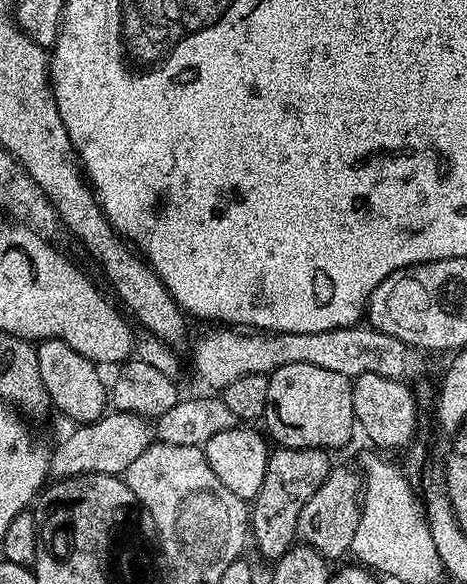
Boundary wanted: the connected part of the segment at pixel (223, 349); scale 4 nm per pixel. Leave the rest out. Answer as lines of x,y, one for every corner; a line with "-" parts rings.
369,326
320,330
316,334
218,331
222,332
202,336
192,344
194,368
210,390
224,389
228,382
236,382
236,378
244,378
244,374
264,376
275,372
280,366
292,366
296,362
308,362
308,366
320,366
323,370
332,370
336,374
344,374
351,378
360,374
380,374
393,380
410,382
418,372
419,353
411,345
405,344
400,338
392,338
392,334
377,332

